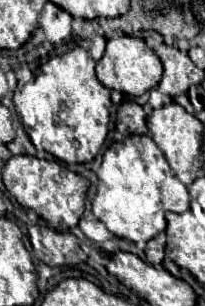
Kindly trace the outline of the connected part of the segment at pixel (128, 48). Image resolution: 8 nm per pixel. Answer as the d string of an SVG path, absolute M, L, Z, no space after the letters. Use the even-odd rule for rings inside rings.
M118 35L108 39L104 57L96 63L96 75L104 87L136 97L158 85L158 81L162 79L162 63L158 55L142 39Z

